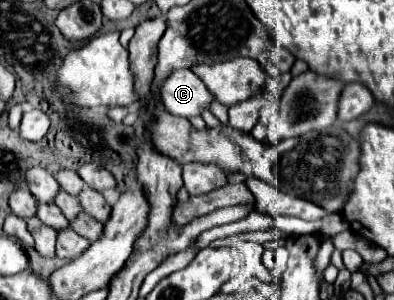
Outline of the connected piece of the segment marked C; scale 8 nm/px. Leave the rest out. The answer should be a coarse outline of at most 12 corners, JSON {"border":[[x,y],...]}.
{"border":[[190,69],[174,71],[160,85],[168,113],[202,115],[214,101]]}

